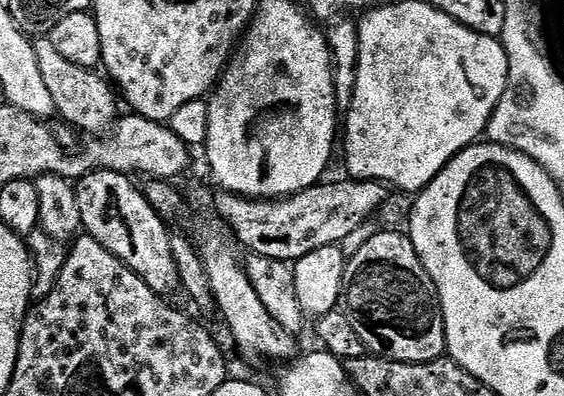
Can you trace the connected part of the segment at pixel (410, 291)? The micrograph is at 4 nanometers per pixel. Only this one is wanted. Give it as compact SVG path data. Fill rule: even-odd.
M379 230L377 235L364 241L364 245L360 245L360 249L347 258L340 309L344 317L348 317L352 329L356 329L356 337L364 341L371 355L397 363L431 363L447 354L446 330L442 309L438 305L438 290L432 277L428 277L428 269L424 269L409 234Z

